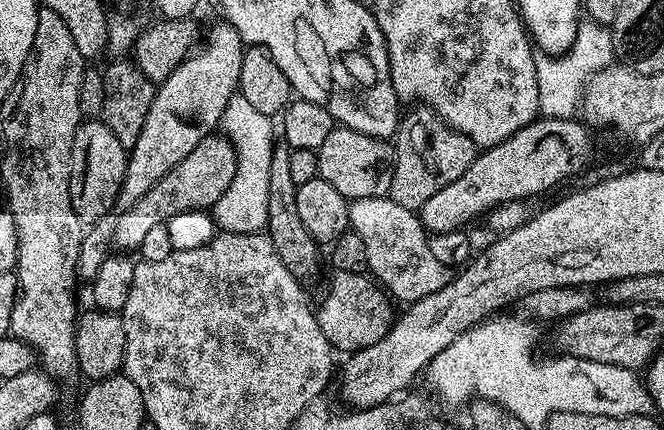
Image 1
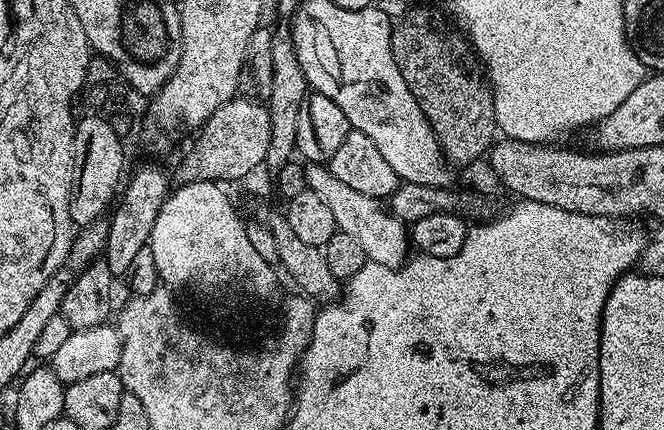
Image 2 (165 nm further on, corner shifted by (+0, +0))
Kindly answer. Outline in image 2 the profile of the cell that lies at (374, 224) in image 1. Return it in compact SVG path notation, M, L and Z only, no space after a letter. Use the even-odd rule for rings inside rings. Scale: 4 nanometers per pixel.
M309 163L305 167L304 173L308 191L318 194L318 198L322 198L322 202L326 202L327 208L334 214L337 229L352 235L362 245L365 257L371 263L398 268L409 259L409 229L404 221L397 218L377 197L370 194L358 194L358 190L345 186L341 180L334 178L334 174L329 170L327 164Z

